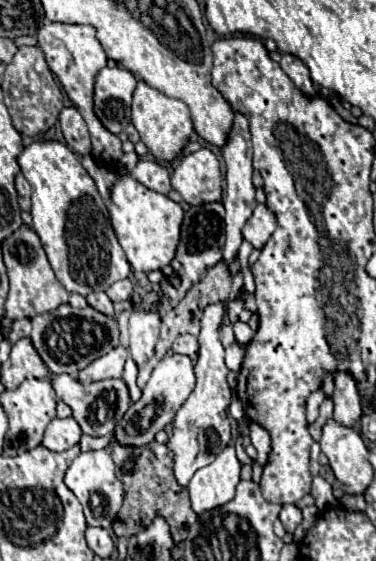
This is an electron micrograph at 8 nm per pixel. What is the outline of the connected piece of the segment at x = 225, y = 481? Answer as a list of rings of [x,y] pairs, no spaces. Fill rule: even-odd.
[[[229,445],[223,449],[215,461],[199,469],[189,483],[191,509],[201,515],[229,503],[235,497],[235,487],[239,483],[241,463],[235,455],[235,447]]]

